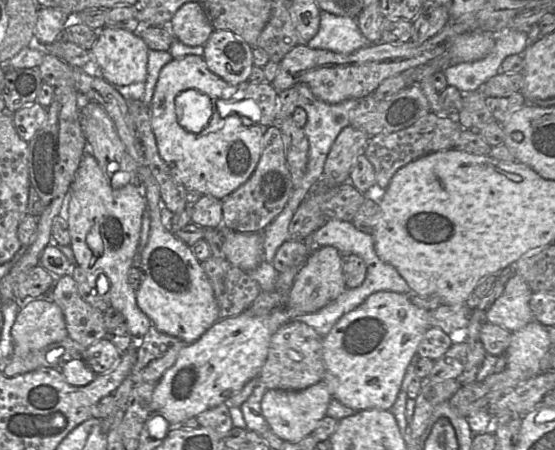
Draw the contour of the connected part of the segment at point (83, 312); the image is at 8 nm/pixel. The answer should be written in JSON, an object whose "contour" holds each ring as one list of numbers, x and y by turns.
{"contour":[[71,275,56,277,56,282,46,297,61,308,68,336,83,347,88,348,108,336,103,311,80,297]]}

